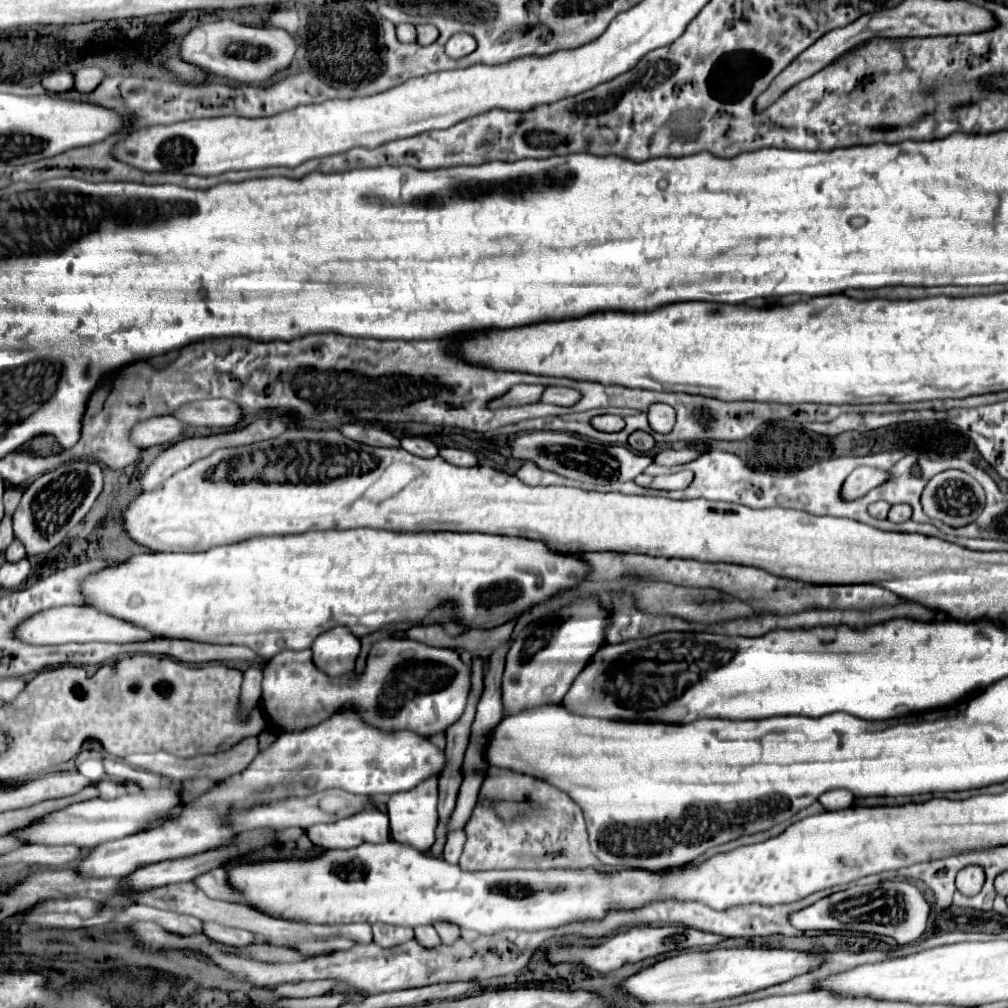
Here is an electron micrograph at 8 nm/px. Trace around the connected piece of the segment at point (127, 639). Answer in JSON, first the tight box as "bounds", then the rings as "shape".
{"bounds":[14,605,156,645],"shape":[[[66,605],[40,611],[30,619],[24,619],[16,629],[14,637],[28,645],[64,645],[64,643],[90,643],[90,641],[104,641],[104,643],[132,643],[132,641],[148,641],[156,639],[156,635],[138,629],[126,621],[116,617],[108,617],[98,613],[96,609],[84,605]]]}

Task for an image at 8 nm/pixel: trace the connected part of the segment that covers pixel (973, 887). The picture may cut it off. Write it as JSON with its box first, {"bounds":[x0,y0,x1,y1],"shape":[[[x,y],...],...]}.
{"bounds":[956,865,984,897],"shape":[[[968,865],[956,875],[956,889],[966,897],[976,895],[982,889],[982,883],[984,883],[984,871],[978,865]]]}

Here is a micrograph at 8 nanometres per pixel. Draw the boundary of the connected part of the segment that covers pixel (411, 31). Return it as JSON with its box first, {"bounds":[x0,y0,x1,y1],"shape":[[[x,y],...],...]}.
{"bounds":[396,25,416,43],"shape":[[[398,25],[396,33],[402,43],[416,43],[416,27],[414,25]]]}

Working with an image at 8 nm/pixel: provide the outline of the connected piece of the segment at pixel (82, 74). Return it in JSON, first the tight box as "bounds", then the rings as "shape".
{"bounds":[74,67,106,93],"shape":[[[92,67],[92,69],[74,71],[74,77],[76,77],[76,91],[92,93],[102,83],[106,73],[102,69],[98,69],[98,67]]]}

